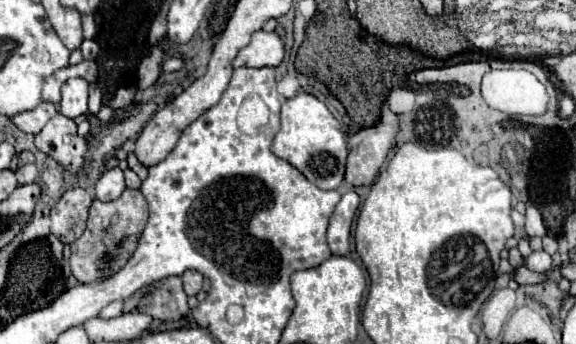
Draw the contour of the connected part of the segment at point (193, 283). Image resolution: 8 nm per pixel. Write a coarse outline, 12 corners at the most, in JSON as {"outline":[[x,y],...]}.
{"outline":[[198,271],[182,275],[184,291],[196,295],[202,289],[202,275]]}

